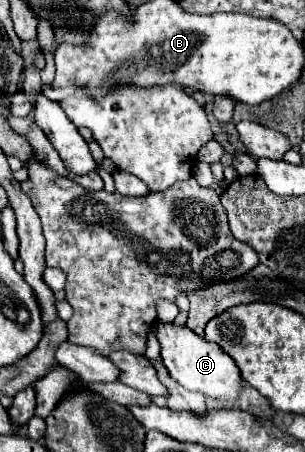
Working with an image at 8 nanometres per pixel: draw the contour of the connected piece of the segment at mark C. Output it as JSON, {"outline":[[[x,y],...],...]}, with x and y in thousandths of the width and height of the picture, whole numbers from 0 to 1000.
{"outline":[[[511,712],[505,735],[525,757],[531,805],[551,814],[557,832],[584,850],[597,850],[616,863],[643,863],[643,867],[662,867],[669,876],[715,881],[715,885],[774,881],[787,850],[793,850],[780,810],[767,810],[767,796],[734,774],[721,774],[721,765],[708,757],[682,757],[662,743],[636,739],[616,721],[584,721],[570,712],[557,712],[557,717]]]}

